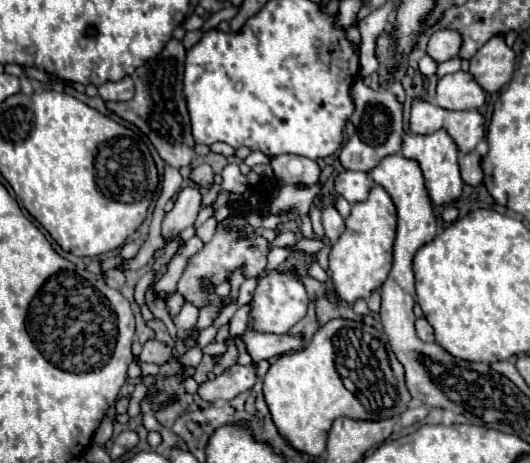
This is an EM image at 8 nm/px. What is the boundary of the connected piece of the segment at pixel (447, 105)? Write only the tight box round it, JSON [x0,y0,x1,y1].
[437,71,485,111]

